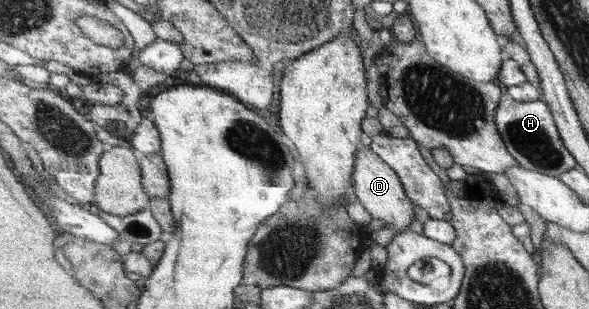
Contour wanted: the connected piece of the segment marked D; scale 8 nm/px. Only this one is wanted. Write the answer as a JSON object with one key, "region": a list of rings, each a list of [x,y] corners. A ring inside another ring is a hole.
{"region":[[[361,146],[356,156],[356,172],[354,172],[353,194],[358,197],[362,206],[373,218],[378,218],[393,233],[407,230],[415,220],[415,206],[406,193],[400,176],[378,154],[371,150],[371,146]]]}

